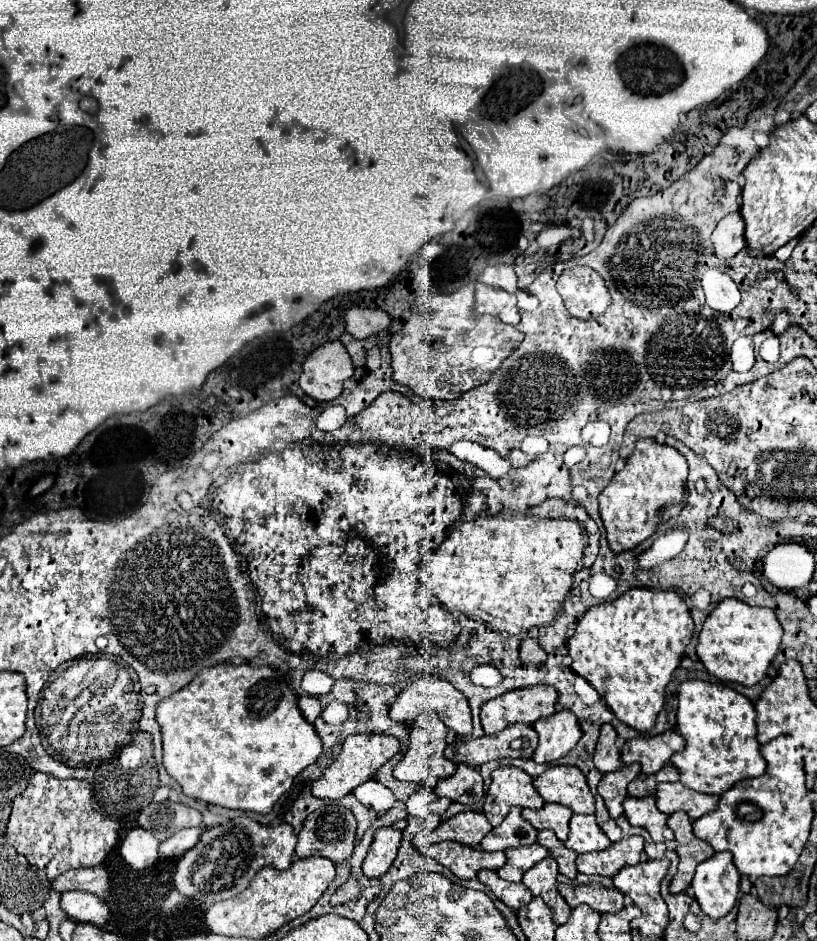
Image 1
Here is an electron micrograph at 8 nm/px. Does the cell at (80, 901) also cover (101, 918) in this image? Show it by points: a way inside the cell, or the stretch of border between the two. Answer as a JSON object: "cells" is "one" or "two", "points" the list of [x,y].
{"cells":"one","points":[[92,901]]}

